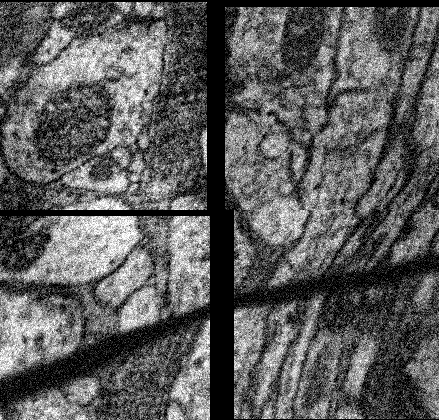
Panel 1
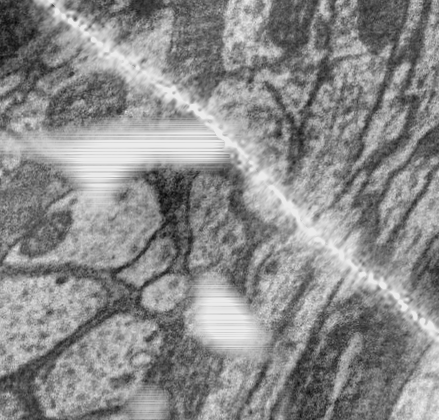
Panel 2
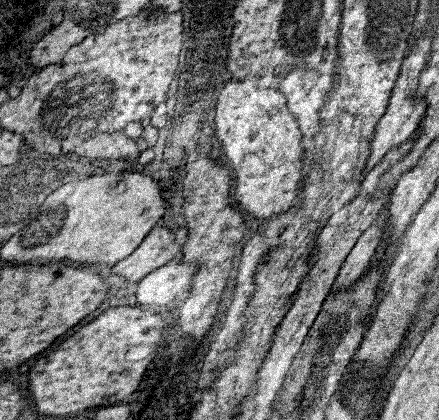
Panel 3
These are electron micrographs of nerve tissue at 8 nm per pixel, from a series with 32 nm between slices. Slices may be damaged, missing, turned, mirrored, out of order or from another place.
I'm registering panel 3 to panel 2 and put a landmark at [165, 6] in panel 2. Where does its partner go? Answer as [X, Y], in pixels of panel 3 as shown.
[171, 11]

